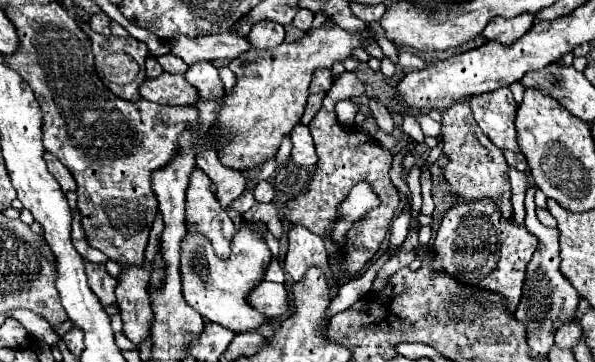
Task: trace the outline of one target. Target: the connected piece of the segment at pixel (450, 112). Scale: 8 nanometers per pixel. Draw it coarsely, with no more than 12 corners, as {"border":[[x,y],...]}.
{"border":[[467,100],[443,112],[443,176],[455,198],[513,214],[509,166]]}

